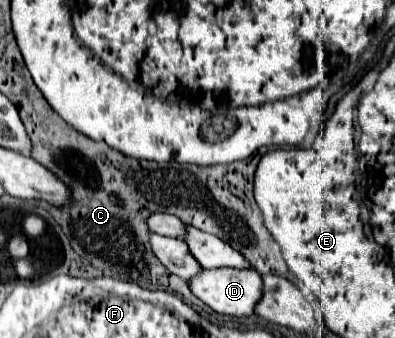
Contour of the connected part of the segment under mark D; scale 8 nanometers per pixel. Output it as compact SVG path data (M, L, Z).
M204 269L194 281L190 281L192 293L202 299L206 305L210 305L220 315L232 315L232 317L250 317L254 313L254 307L262 299L262 277L256 271L238 271L238 269Z

